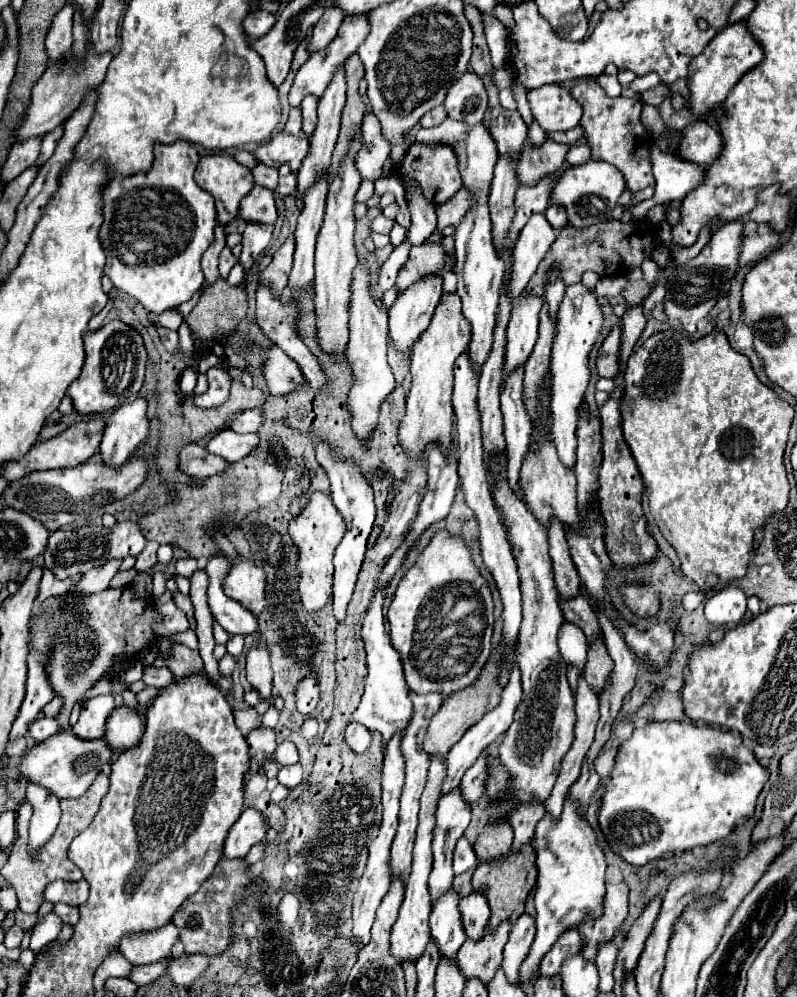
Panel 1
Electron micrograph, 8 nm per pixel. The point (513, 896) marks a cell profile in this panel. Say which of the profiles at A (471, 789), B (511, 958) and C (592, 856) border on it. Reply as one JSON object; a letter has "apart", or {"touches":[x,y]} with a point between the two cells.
{"A":"apart","B":{"touches":[518,918]},"C":{"touches":[535,865]}}

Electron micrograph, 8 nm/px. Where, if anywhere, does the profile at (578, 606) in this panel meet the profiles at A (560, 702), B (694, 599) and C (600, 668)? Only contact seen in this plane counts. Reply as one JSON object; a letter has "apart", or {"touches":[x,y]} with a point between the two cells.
{"A":{"touches":[561,609]},"B":"apart","C":{"touches":[597,637]}}

